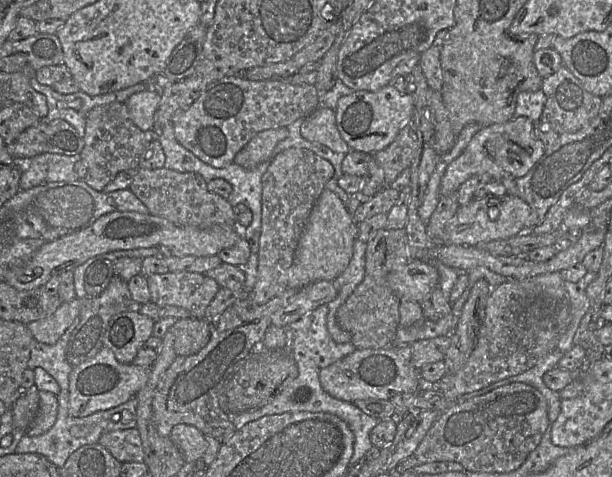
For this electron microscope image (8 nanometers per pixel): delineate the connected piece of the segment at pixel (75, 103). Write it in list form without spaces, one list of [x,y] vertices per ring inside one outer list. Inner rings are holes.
[[[34,77],[31,78],[30,84],[35,91],[47,98],[48,114],[44,119],[41,119],[42,121],[65,120],[76,129],[80,137],[84,137],[86,117],[91,109],[112,102],[124,103],[134,93],[152,89],[155,82],[148,80],[125,89],[97,96],[90,96],[81,90],[72,94],[61,94],[50,86],[40,84]],[[58,101],[68,102],[68,108],[59,110],[57,108]]]

